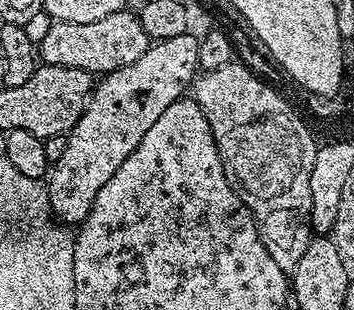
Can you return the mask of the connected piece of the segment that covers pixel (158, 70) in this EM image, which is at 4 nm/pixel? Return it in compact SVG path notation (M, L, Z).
M192 37L171 38L163 44L149 45L146 56L142 56L142 60L134 60L134 64L126 68L103 75L95 83L92 96L88 99L88 105L84 107L78 124L74 124L74 128L67 133L66 153L57 162L51 163L46 175L48 202L51 203L53 213L61 223L79 224L86 220L94 204L94 198L98 196L98 192L102 192L102 186L114 176L114 172L122 168L126 156L130 156L142 144L142 138L157 123L162 112L166 112L166 108L170 108L177 100L185 97L186 91L191 87L200 70L201 39Z

